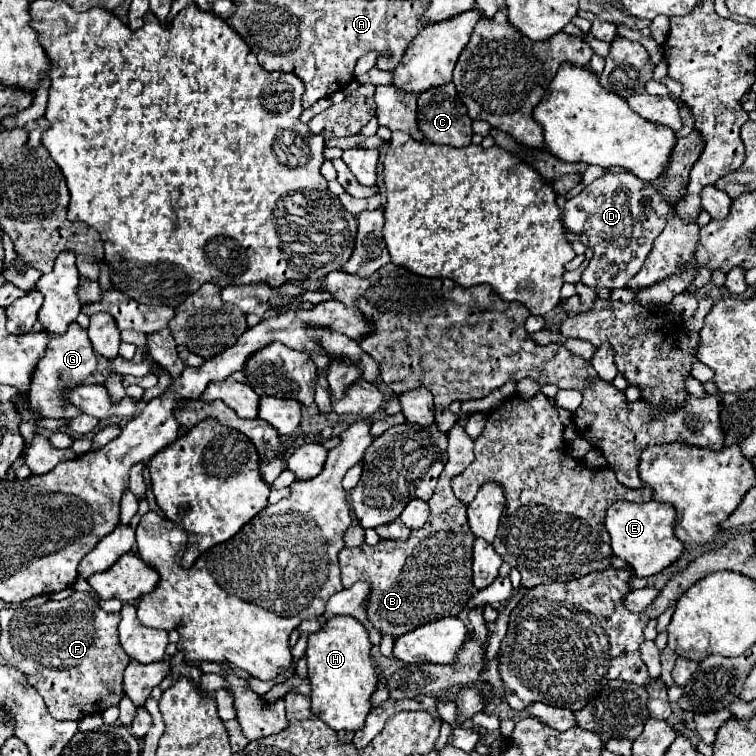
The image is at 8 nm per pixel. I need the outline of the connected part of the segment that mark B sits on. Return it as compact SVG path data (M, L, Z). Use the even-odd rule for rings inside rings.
M462 413L456 425L448 431L448 461L438 477L434 495L428 501L430 519L426 525L414 529L406 541L380 539L376 545L362 543L352 549L344 547L338 553L342 585L352 585L356 581L370 583L366 617L382 635L390 635L392 639L442 617L458 617L478 593L472 585L472 545L476 537L466 521L466 505L450 487L450 479L474 461L474 441L464 431L470 415L472 413Z

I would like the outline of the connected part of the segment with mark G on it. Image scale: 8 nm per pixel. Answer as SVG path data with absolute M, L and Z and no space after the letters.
M70 323L66 333L62 335L50 335L50 333L46 335L48 335L48 347L46 355L34 369L30 387L30 405L36 411L42 411L44 417L56 417L56 419L78 417L82 415L82 411L78 411L78 407L74 407L70 399L66 399L66 395L70 393L72 387L82 385L92 377L92 373L96 371L96 353L86 335L86 329L82 329L78 323Z

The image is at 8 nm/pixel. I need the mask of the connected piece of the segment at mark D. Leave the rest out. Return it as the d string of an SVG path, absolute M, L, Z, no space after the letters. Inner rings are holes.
M606 173L604 177L586 185L578 195L564 205L564 227L586 235L590 247L598 247L606 239L606 247L630 247L634 255L648 255L654 239L662 233L670 205L652 187L650 181L638 179L630 173Z

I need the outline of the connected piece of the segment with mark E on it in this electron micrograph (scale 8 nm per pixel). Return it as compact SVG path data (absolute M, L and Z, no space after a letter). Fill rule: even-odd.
M616 501L606 511L606 531L612 539L612 553L632 565L636 577L650 577L670 563L674 563L684 545L674 535L674 517L676 511L668 503L648 501L648 503L630 503L630 501Z

